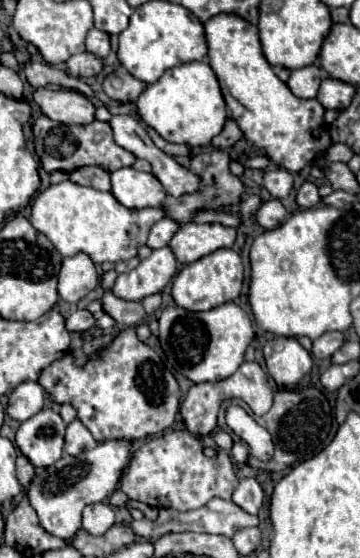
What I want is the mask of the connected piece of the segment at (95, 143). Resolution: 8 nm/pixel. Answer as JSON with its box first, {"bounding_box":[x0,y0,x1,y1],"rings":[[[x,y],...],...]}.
{"bounding_box":[36,120,136,172],"rings":[[[94,120],[92,124],[86,126],[76,126],[76,140],[78,148],[72,158],[52,158],[50,154],[44,152],[42,140],[36,144],[36,154],[40,156],[42,168],[46,172],[62,170],[62,172],[72,172],[80,166],[100,166],[106,172],[114,172],[124,166],[132,166],[136,162],[136,156],[132,152],[124,150],[118,146],[112,138],[112,128],[106,122]]]}

